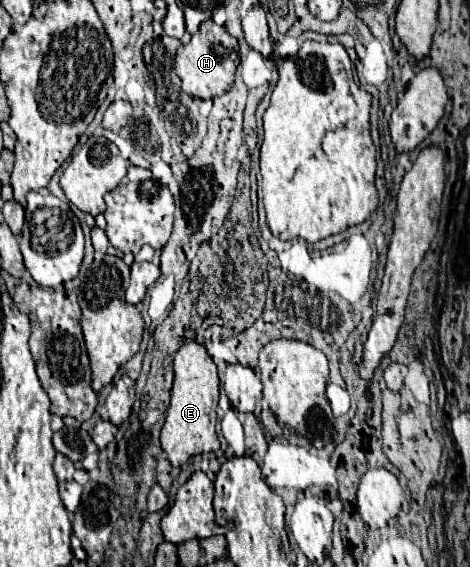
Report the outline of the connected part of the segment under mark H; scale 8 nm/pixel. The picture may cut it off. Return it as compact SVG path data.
M206 20L200 24L200 30L192 36L192 40L186 46L180 46L174 66L176 74L182 80L182 90L188 92L190 96L202 100L222 96L224 92L230 90L234 82L234 72L238 66L238 40L232 38L224 26Z

